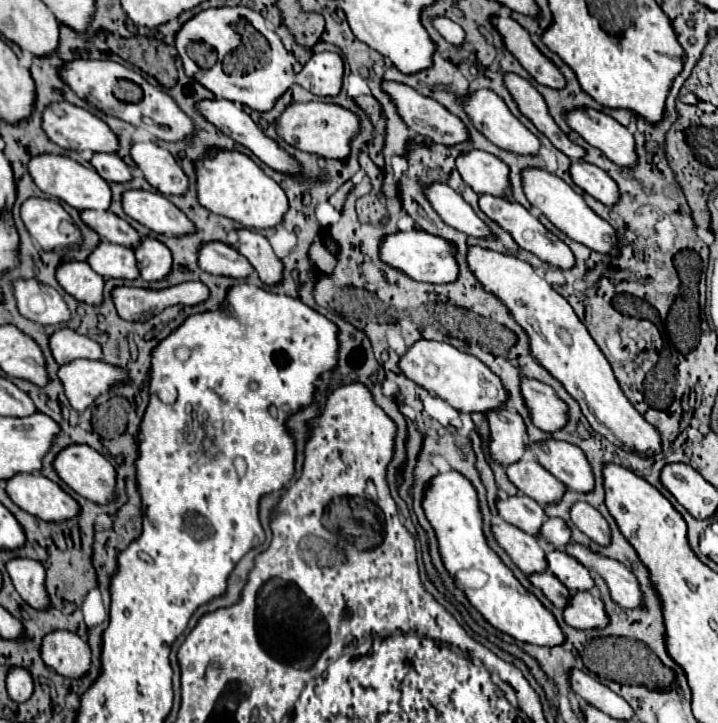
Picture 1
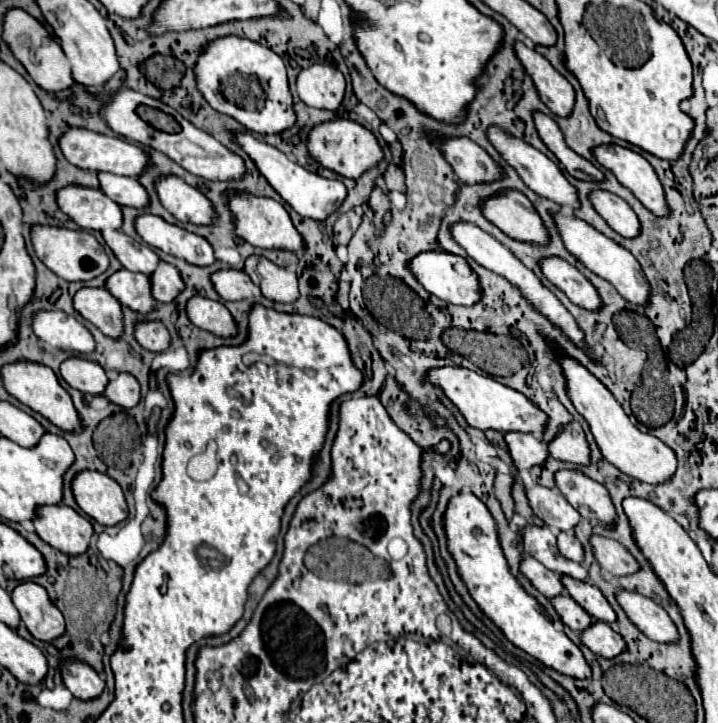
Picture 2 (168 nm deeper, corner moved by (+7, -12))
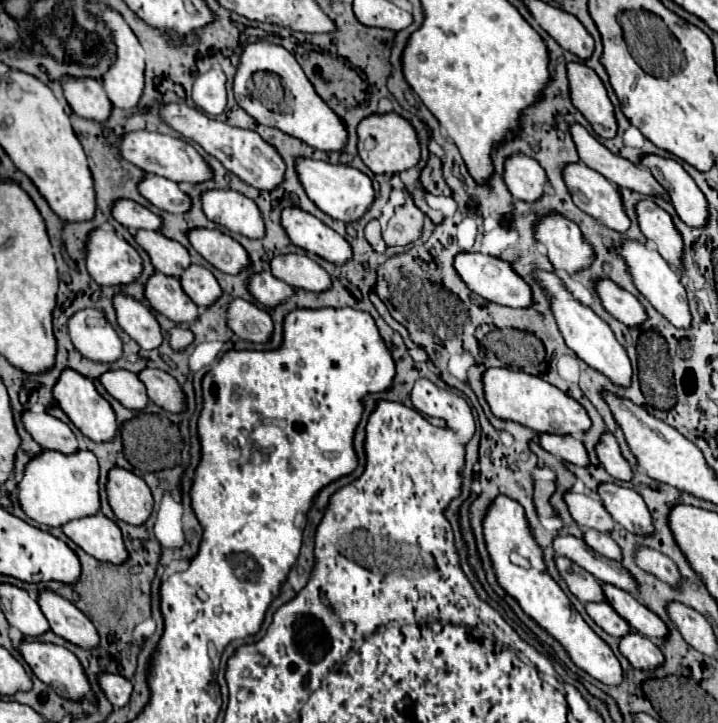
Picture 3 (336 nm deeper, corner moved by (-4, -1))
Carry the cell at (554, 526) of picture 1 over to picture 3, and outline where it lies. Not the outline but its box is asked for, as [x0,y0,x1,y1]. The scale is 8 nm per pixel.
[583,529,621,559]

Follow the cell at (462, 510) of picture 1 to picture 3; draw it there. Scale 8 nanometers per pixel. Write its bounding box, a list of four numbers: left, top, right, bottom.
[483,495,623,685]

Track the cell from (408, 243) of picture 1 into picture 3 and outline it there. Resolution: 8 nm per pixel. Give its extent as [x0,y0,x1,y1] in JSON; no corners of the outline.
[453,253,531,307]

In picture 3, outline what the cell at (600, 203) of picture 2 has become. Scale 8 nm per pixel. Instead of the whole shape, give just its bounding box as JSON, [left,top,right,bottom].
[635,199,683,269]

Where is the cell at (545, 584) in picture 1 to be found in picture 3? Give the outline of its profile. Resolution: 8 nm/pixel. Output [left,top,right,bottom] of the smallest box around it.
[585,601,629,637]

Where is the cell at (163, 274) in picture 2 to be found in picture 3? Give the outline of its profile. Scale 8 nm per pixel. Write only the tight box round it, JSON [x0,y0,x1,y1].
[179,265,221,307]

